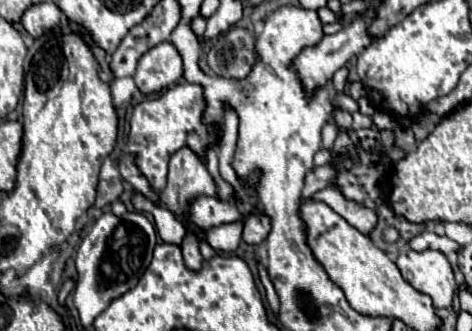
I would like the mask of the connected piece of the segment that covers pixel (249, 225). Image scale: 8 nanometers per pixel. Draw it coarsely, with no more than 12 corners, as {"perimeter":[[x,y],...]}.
{"perimeter":[[265,215],[245,217],[243,241],[257,245],[269,233]]}

